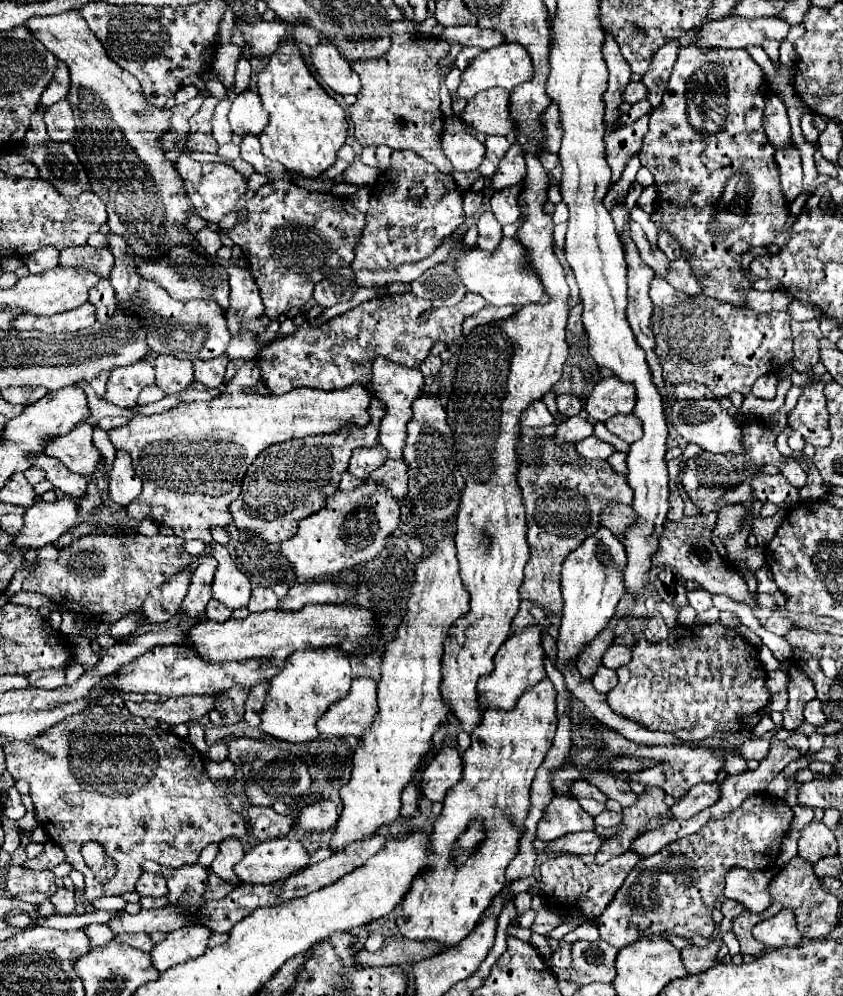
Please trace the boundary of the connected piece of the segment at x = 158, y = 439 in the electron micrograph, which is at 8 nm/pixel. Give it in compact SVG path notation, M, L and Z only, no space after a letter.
M352 385L336 391L296 387L280 397L234 393L234 395L220 395L212 401L180 403L174 409L160 415L150 415L150 417L136 415L124 427L116 427L108 431L114 449L126 451L132 457L136 475L144 483L140 497L136 497L136 501L128 505L128 515L136 521L140 521L142 517L150 517L156 523L170 525L174 533L184 539L200 539L204 543L210 543L212 541L210 527L214 525L226 527L230 523L228 505L240 493L244 473L262 449L296 437L338 431L344 423L366 425L368 401L370 401L370 391L364 389L362 385Z

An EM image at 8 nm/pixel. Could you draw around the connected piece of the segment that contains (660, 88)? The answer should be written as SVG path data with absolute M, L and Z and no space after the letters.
M672 39L668 41L666 45L662 45L652 61L650 61L650 69L648 73L642 77L642 81L648 85L650 93L648 93L648 101L652 103L652 107L660 105L662 101L662 95L666 91L666 83L670 79L670 71L674 67L674 61L676 61L676 53L678 53L678 41Z

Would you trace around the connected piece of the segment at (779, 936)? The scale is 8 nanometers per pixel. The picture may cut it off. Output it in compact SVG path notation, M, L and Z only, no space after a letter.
M788 909L780 911L772 919L766 919L766 921L760 921L758 925L754 925L752 935L756 941L764 943L766 949L796 947L802 943L800 931L796 929L796 921L794 921L792 913L788 913Z

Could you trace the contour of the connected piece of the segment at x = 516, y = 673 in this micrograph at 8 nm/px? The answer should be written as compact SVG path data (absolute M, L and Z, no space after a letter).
M542 625L526 627L518 633L514 633L502 645L502 649L494 657L492 673L482 675L478 679L478 705L486 707L486 709L498 707L498 709L504 709L504 711L512 711L516 707L516 701L520 699L520 695L524 691L532 689L536 683L540 683L546 677L546 671L544 671L544 665L542 665L542 657L544 657L542 633L544 633Z

